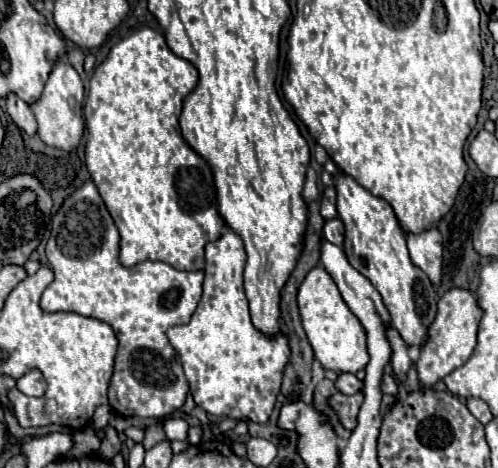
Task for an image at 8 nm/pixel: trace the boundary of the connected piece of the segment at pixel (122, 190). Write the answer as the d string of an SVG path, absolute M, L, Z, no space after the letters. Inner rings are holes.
M140 28L136 32L132 32L130 36L122 38L116 46L112 46L112 50L108 52L106 60L100 62L90 78L90 90L86 94L86 102L84 102L84 120L86 120L86 128L88 128L88 136L86 136L86 168L92 176L92 182L96 184L110 216L114 218L114 224L120 232L120 264L122 266L134 266L140 264L144 260L160 260L166 262L170 266L174 266L176 270L204 270L204 246L210 240L218 240L224 228L224 220L218 214L216 208L216 192L214 192L214 176L212 176L212 168L208 166L208 162L198 156L182 138L180 132L180 112L182 112L182 100L194 90L198 82L198 70L184 58L176 56L170 46L166 44L164 36L152 28Z

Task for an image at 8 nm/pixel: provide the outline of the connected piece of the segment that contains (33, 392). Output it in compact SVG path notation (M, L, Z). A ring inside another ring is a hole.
M30 370L26 376L18 380L18 390L26 396L44 396L46 380L40 370Z

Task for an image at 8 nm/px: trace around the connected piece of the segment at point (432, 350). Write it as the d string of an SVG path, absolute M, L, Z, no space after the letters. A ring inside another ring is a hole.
M454 288L438 300L438 314L434 322L428 326L428 338L420 346L420 358L414 362L420 386L430 388L438 384L452 370L456 370L460 364L464 364L472 356L476 346L478 324L480 324L480 308L476 304L474 294L470 294L468 290Z

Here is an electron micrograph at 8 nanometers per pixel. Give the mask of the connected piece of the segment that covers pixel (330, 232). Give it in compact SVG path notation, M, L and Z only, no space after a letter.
M332 218L324 224L324 238L336 246L342 246L344 242L344 224L340 218Z

